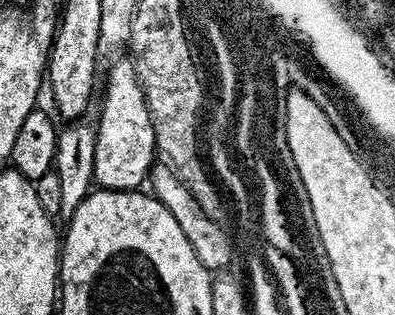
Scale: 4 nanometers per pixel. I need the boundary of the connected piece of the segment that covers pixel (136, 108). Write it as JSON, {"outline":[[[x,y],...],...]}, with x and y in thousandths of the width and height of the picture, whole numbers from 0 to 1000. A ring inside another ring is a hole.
{"outline":[[[306,178],[286,203],[266,248],[266,314],[256,324],[256,365],[241,384],[246,441],[235,571],[258,603],[342,603],[375,568],[377,543],[392,521],[397,448],[367,295],[334,194]]]}

